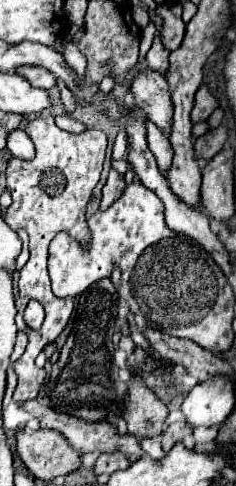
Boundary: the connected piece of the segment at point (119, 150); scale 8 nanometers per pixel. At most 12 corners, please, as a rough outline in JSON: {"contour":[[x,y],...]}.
{"contour":[[124,128],[118,132],[112,158],[126,156],[128,138]]}

